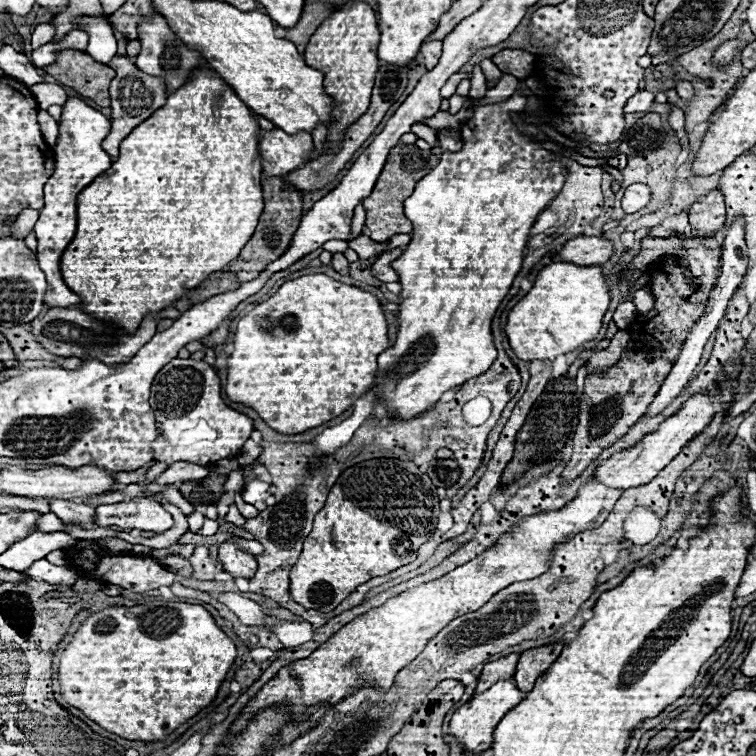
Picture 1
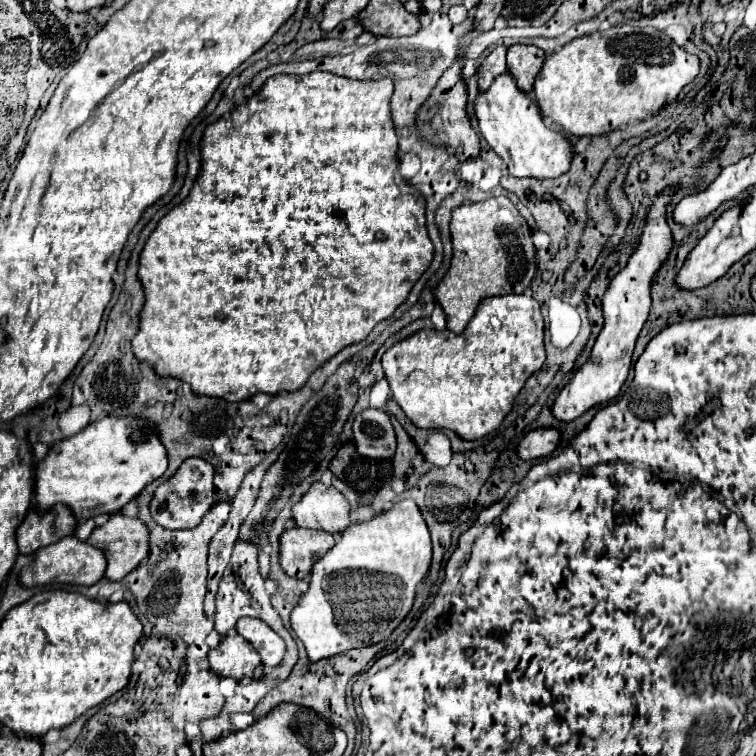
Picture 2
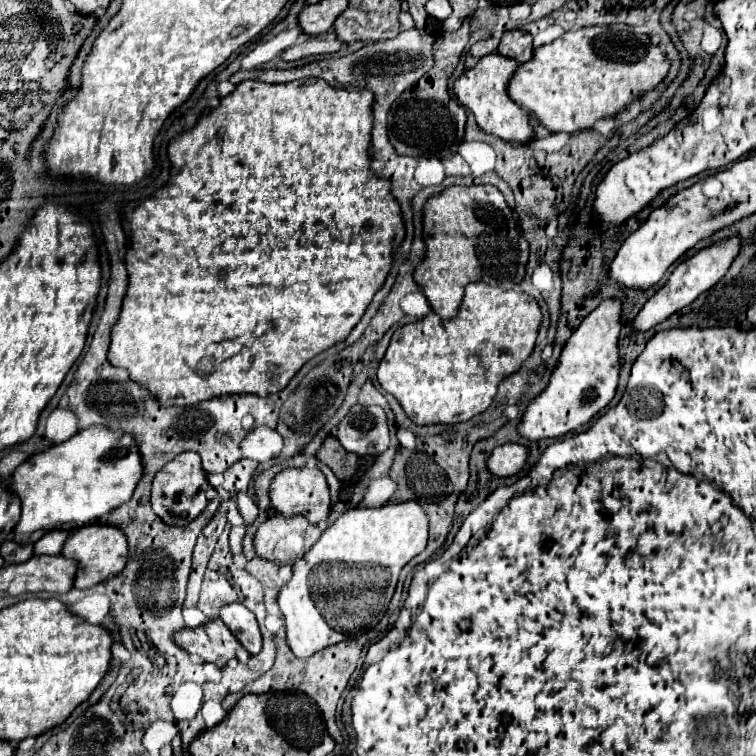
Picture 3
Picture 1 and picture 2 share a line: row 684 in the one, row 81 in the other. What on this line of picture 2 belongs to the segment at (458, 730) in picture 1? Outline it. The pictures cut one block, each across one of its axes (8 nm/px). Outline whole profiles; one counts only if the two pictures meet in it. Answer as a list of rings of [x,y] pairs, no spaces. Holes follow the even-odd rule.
[[[506,72],[496,76],[488,90],[478,92],[474,100],[474,114],[482,138],[508,164],[512,176],[556,178],[568,170],[570,158],[574,156],[570,142],[542,122],[542,114],[534,104],[534,98],[516,86],[512,74]]]

